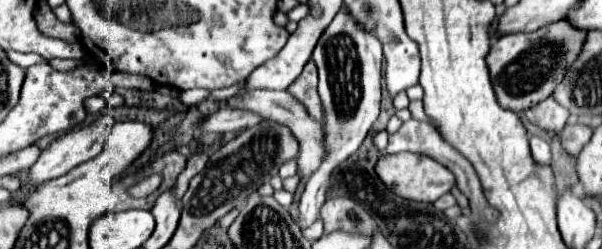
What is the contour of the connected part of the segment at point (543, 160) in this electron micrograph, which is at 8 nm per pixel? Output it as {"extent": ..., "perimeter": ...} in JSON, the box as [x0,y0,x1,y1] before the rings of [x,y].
{"extent":[532,135,552,165],"perimeter":[[[532,135],[532,157],[534,157],[534,163],[538,165],[550,165],[552,161],[552,149],[550,149],[550,143],[546,139],[542,139],[540,135]]]}

